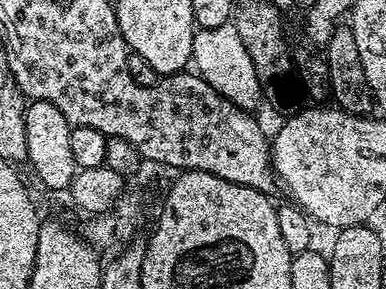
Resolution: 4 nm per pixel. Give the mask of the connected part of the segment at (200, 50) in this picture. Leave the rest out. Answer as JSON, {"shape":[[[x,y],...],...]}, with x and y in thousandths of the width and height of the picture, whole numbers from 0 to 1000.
{"shape":[[[601,80],[565,100],[516,100],[500,118],[495,228],[505,256],[521,260],[567,329],[593,343],[609,370],[653,391],[679,356],[676,287],[658,211]]]}

